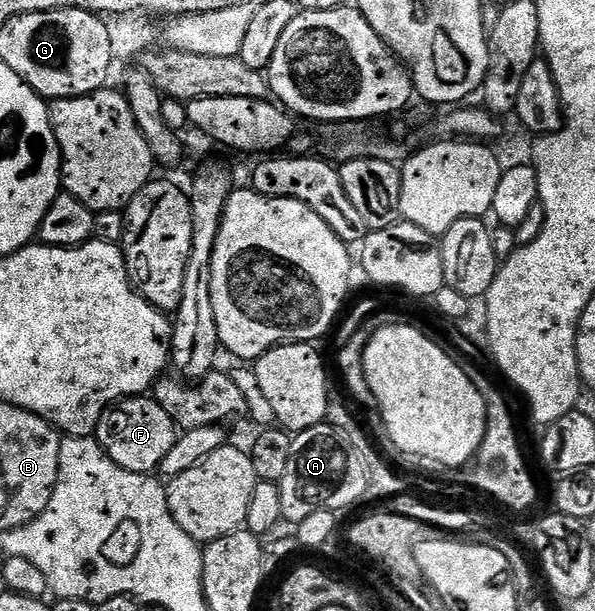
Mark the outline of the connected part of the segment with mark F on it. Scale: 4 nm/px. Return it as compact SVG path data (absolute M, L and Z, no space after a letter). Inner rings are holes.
M134 395L126 397L105 408L97 419L95 438L97 444L123 469L131 473L148 475L161 466L163 457L171 453L179 434L177 422L151 397Z

